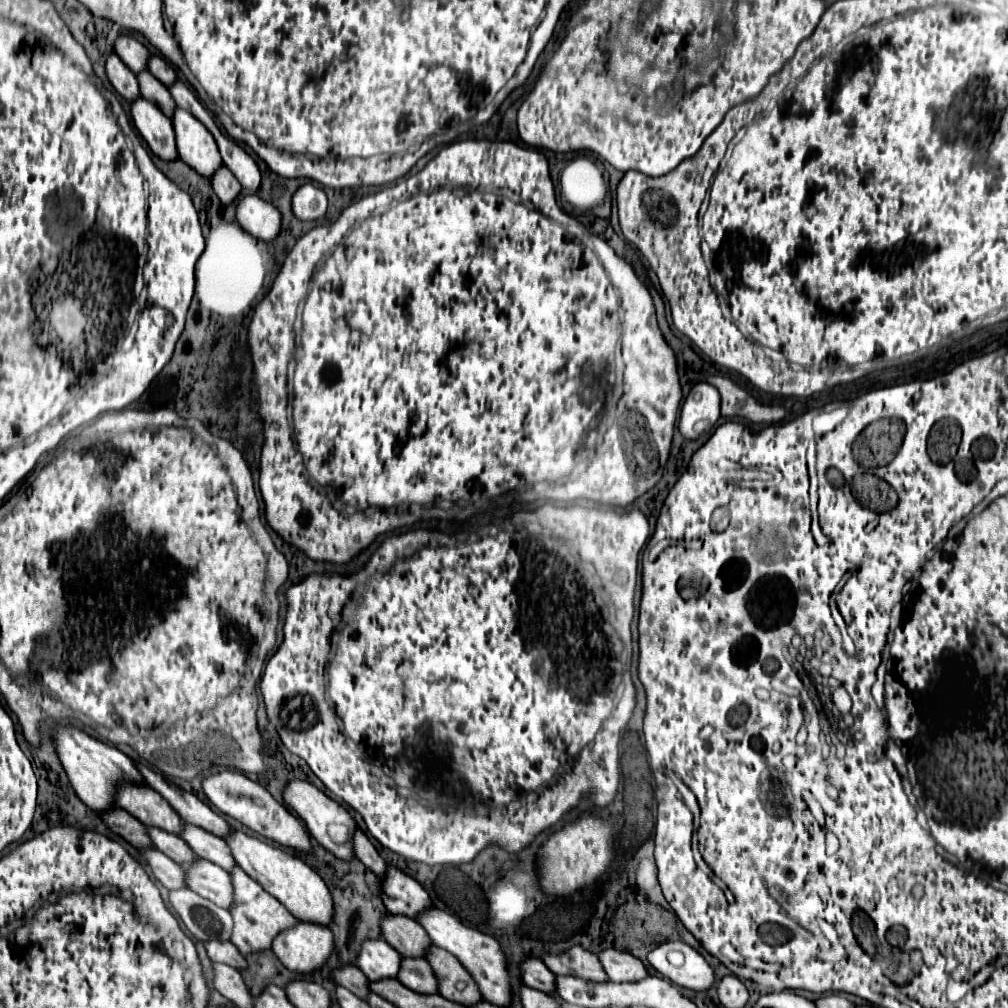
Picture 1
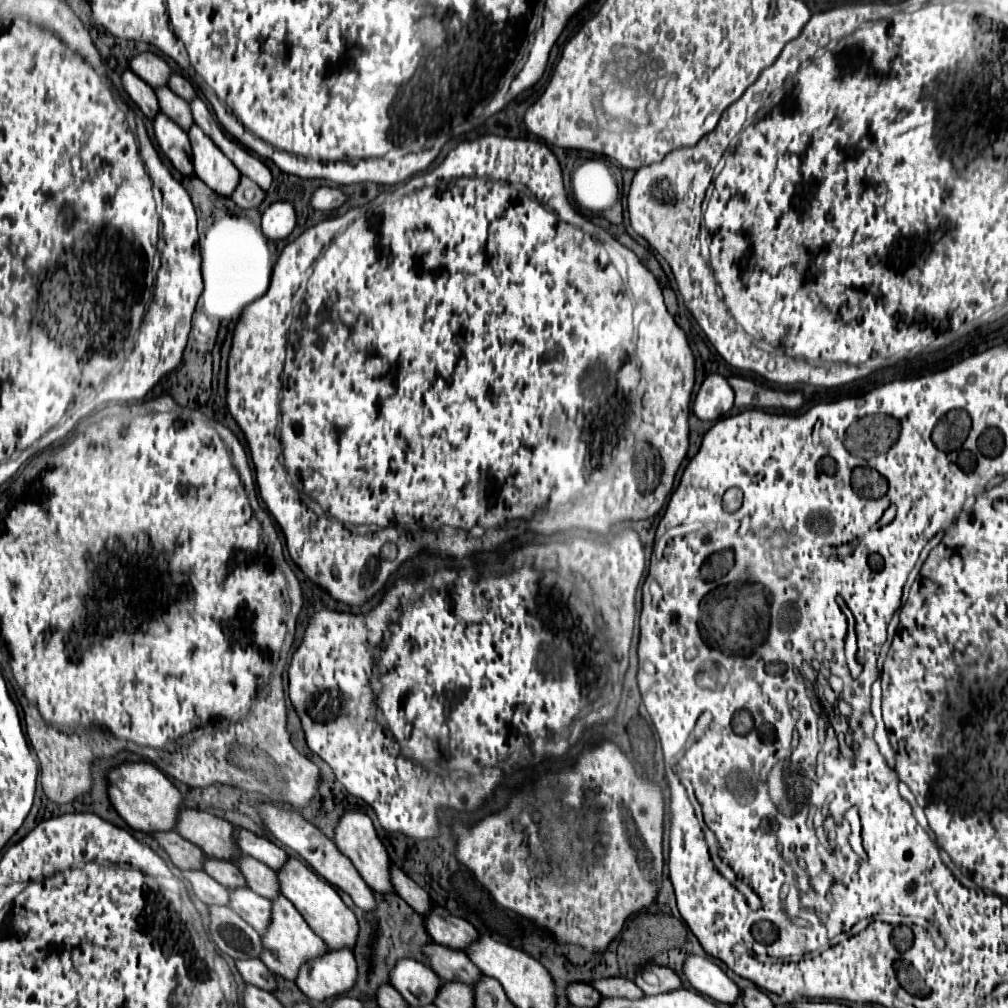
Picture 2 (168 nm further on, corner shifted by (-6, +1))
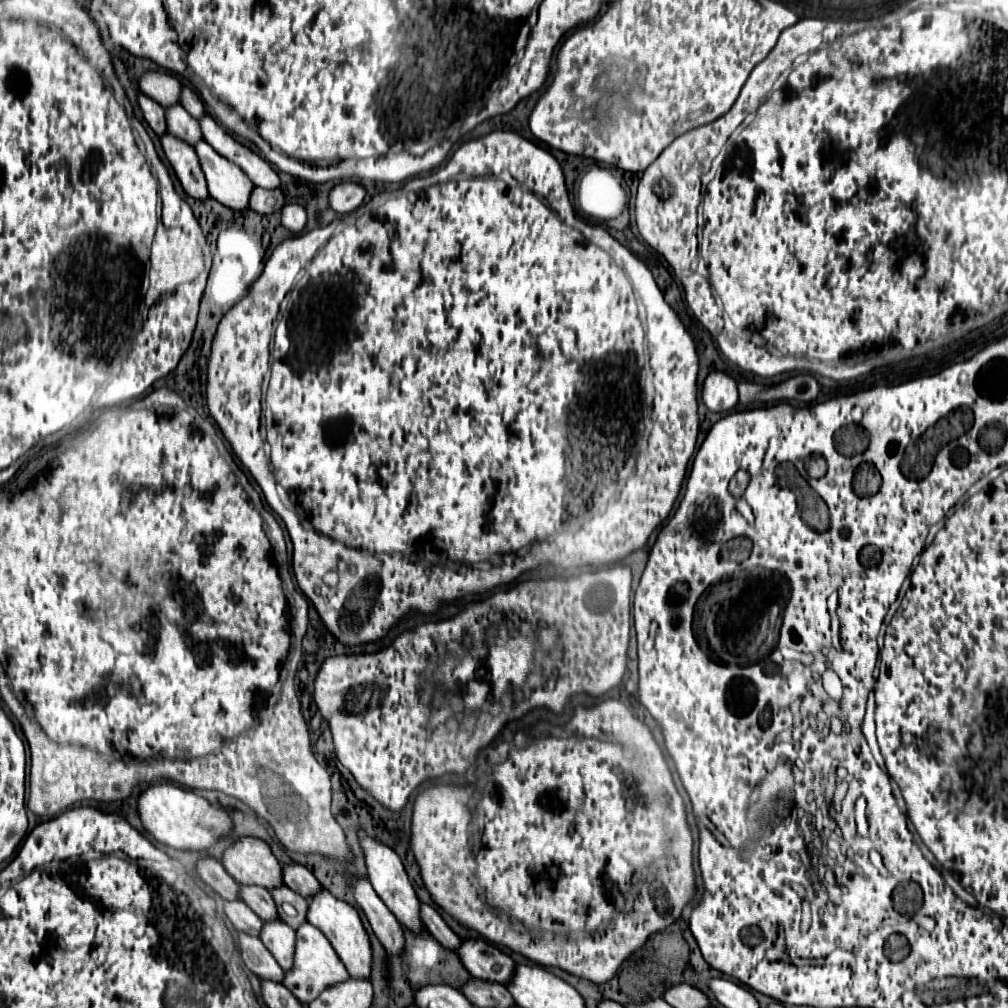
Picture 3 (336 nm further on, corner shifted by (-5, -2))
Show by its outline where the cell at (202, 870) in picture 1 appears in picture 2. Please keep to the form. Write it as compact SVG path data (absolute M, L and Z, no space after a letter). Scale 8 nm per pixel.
M228 888L230 908L244 918L256 932L264 932L270 922L270 900L258 896L250 888Z

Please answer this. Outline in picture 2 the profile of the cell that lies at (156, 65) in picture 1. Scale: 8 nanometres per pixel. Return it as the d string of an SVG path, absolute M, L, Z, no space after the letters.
M170 74L168 88L170 88L172 92L176 92L180 98L188 100L188 102L190 102L192 98L196 98L196 90L194 90L192 82L190 82L190 80L186 80L186 78L184 78L184 76L180 76L180 74Z

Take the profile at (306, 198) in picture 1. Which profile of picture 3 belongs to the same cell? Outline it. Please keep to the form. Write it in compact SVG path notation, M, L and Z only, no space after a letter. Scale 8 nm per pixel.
M345 181L333 187L329 195L329 203L337 213L351 213L365 199L365 187L353 181Z

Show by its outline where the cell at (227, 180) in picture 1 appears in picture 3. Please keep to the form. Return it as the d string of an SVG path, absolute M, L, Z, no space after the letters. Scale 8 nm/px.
M255 187L253 193L251 193L251 201L249 201L249 207L261 215L269 215L269 213L275 213L275 211L281 211L283 205L285 205L285 199L283 199L283 191L281 189L275 189L275 191L265 191L261 187Z

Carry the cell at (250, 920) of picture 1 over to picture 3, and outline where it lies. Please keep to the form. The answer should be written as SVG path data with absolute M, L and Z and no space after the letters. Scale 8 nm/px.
M305 923L297 929L297 945L295 945L295 965L291 971L285 973L285 981L283 985L301 1001L301 1003L309 1003L313 1001L313 997L317 997L317 993L321 993L321 989L327 989L329 985L337 985L337 981L345 981L345 977L349 977L345 965L341 963L339 955L335 953L335 949L331 947L329 939L313 925Z

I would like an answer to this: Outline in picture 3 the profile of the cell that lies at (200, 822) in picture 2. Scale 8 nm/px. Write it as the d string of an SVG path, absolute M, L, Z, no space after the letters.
M243 837L223 855L227 873L241 885L261 885L265 889L277 889L281 881L281 863L273 857L269 845L255 837Z

